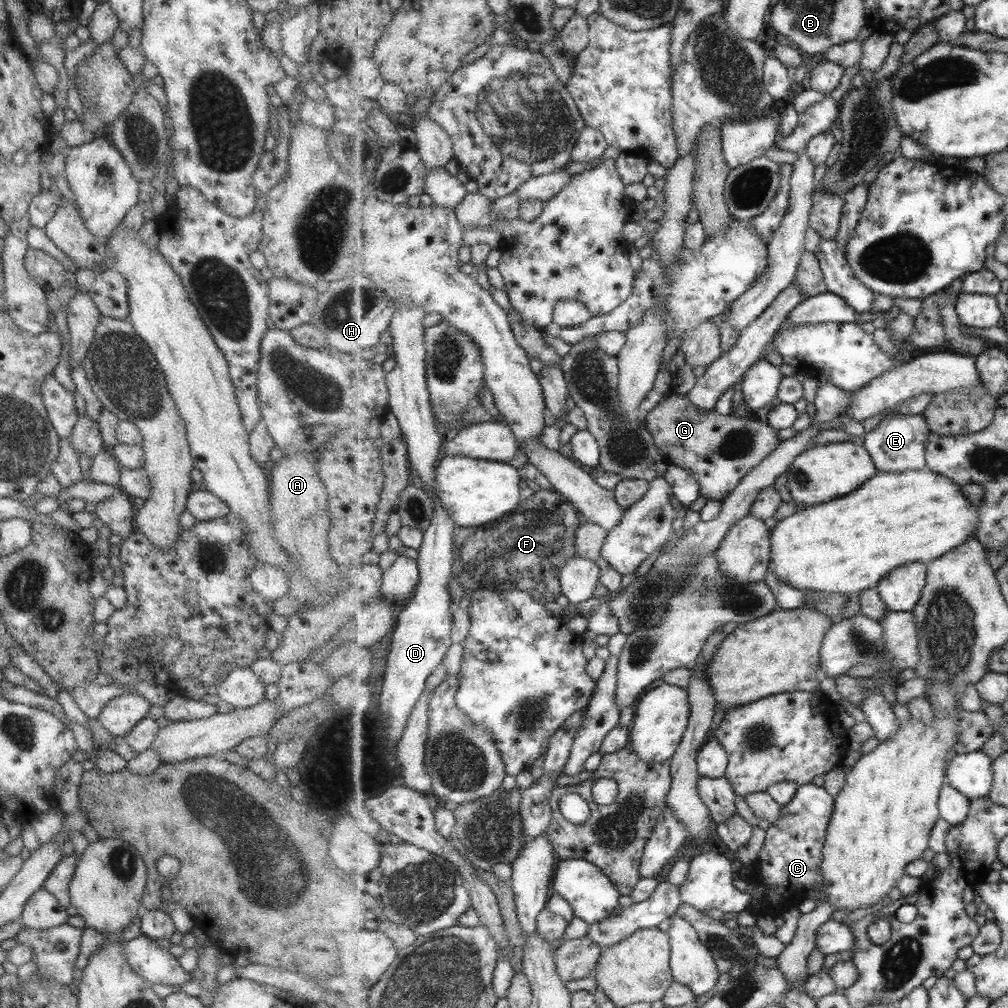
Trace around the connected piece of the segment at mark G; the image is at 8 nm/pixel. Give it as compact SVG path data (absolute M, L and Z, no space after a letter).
M666 394L659 403L651 410L645 423L647 429L651 431L659 451L665 455L670 463L687 468L695 479L699 482L701 495L708 500L724 501L733 493L733 490L740 486L743 478L751 473L761 462L764 462L769 454L773 453L781 443L781 438L777 436L775 430L767 422L757 419L748 419L745 417L727 414L719 414L715 408L709 409L709 412L701 412L701 409L691 406L686 394Z

